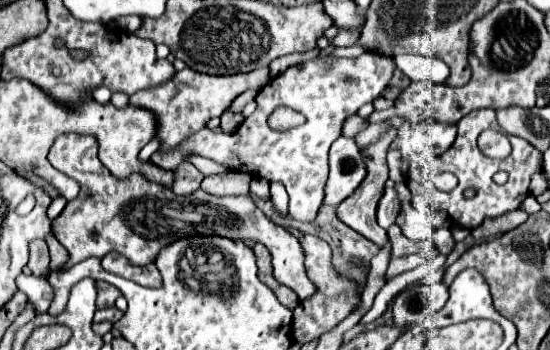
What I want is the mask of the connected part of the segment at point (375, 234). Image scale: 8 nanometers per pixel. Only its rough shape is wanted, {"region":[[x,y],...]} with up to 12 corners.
{"region":[[390,126],[362,148],[364,182],[338,206],[338,218],[384,246],[386,230],[376,206],[388,180],[386,152],[396,138]]}

